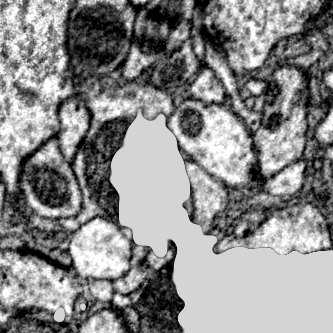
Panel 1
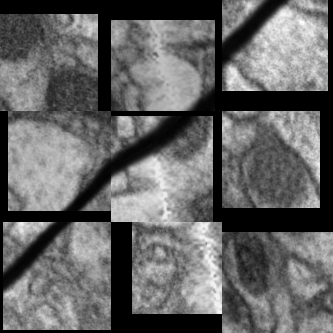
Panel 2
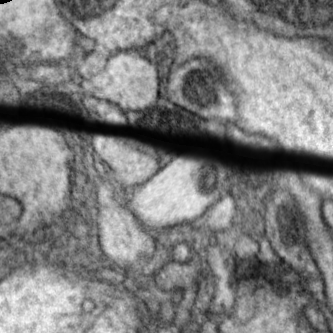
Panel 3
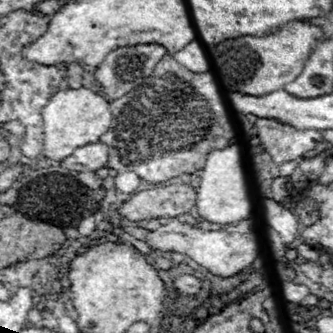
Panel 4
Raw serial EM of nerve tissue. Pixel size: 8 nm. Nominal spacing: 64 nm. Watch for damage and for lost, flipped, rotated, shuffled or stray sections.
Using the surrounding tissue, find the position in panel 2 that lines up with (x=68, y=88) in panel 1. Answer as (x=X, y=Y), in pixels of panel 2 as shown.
(x=261, y=120)

